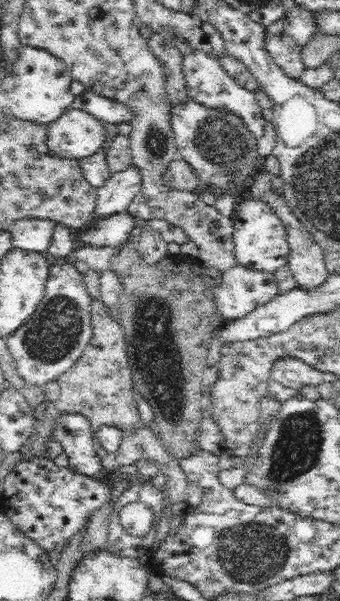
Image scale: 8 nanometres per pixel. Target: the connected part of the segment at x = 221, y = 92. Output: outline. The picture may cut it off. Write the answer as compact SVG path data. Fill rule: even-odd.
M191 49L189 53L183 53L183 57L181 57L181 72L190 102L237 115L256 140L263 135L263 125L267 118L263 117L263 113L255 104L253 92L240 87L231 79L221 68L217 58L210 56L204 49Z

